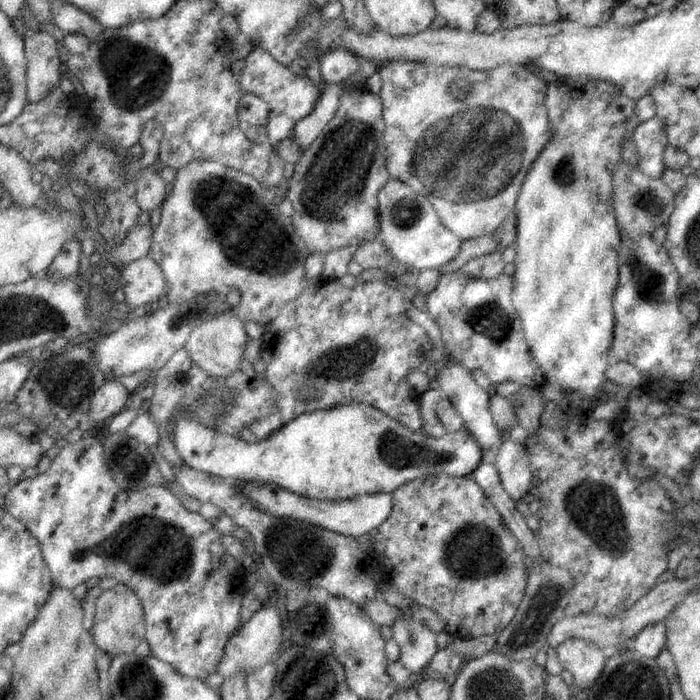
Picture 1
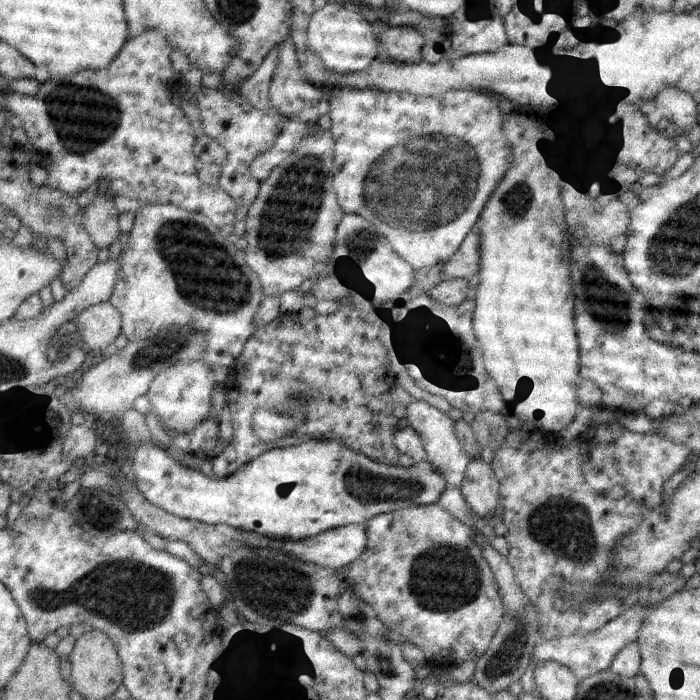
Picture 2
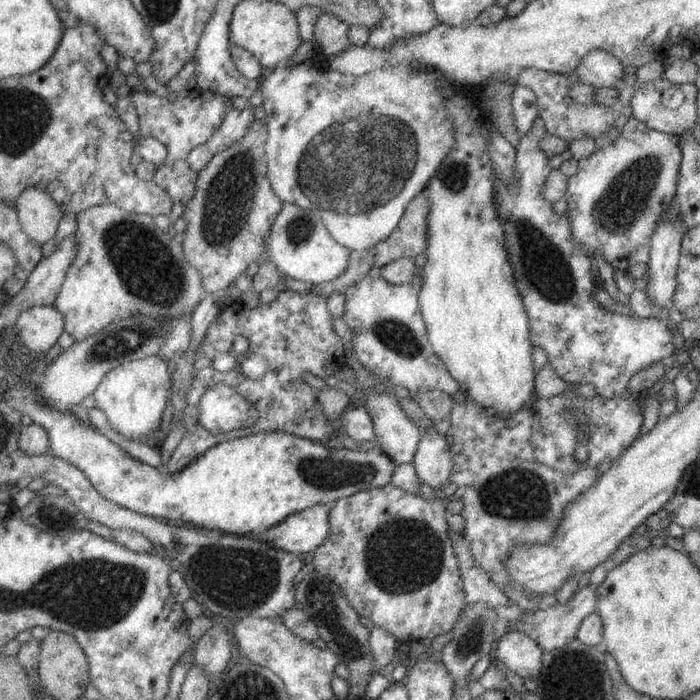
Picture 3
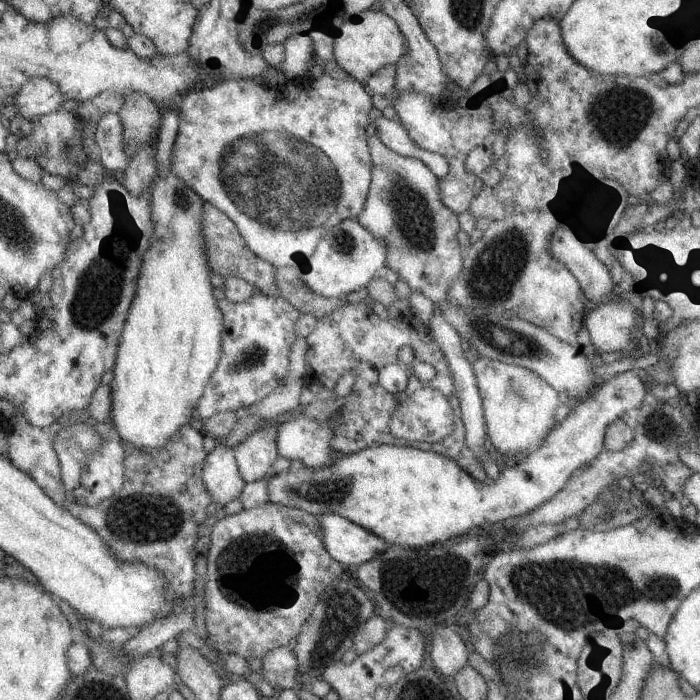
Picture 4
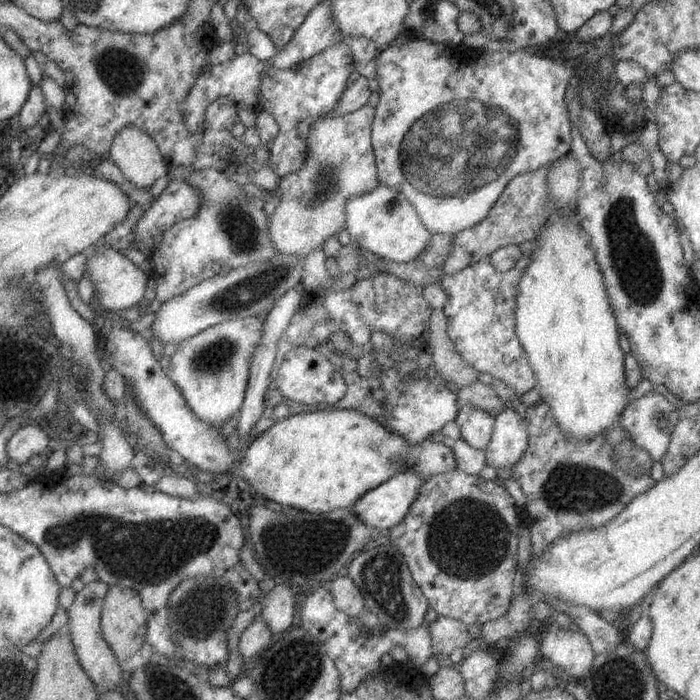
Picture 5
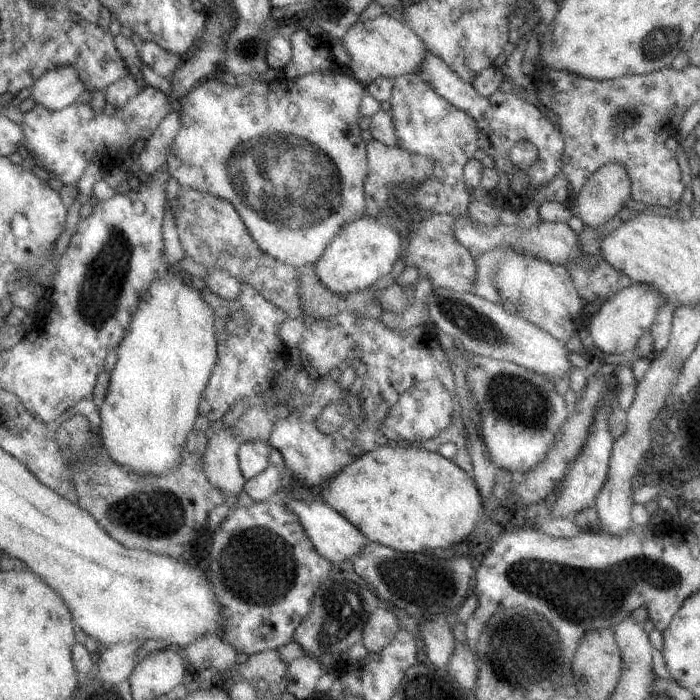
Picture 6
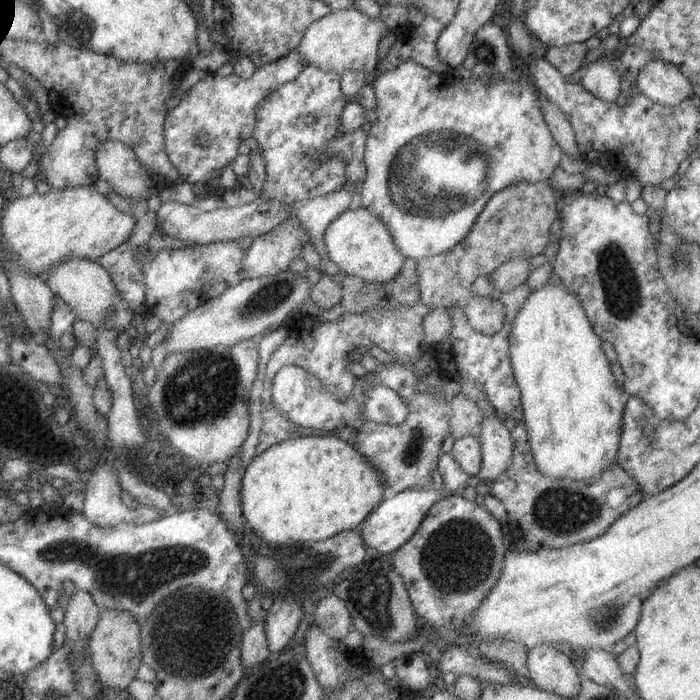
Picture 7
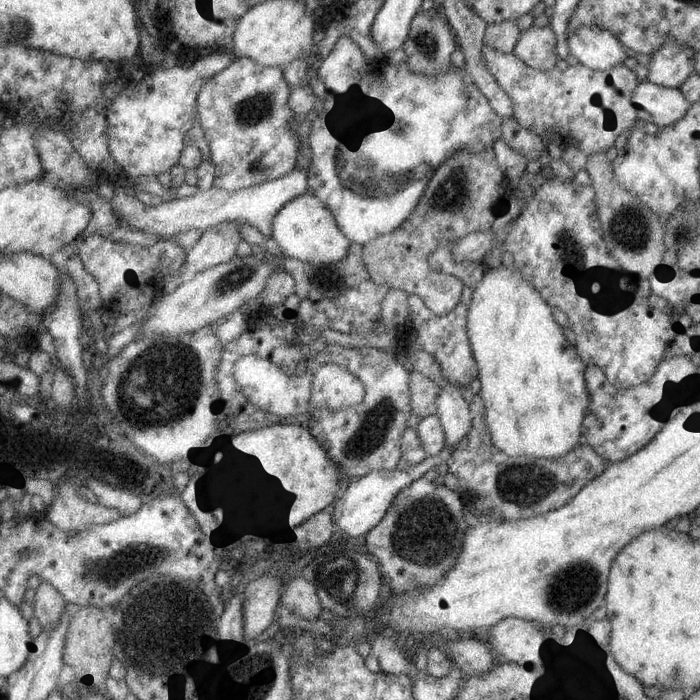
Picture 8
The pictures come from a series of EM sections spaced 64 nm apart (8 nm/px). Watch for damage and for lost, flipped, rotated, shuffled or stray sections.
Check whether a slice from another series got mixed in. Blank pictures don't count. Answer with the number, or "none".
none

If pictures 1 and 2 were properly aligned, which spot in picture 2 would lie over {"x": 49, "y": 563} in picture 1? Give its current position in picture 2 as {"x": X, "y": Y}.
{"x": 23, "y": 611}

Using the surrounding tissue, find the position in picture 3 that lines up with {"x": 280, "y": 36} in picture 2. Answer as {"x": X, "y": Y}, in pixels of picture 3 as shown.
{"x": 208, "y": 27}

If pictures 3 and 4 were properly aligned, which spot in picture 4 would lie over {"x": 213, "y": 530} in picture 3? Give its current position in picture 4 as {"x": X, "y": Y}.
{"x": 445, "y": 538}

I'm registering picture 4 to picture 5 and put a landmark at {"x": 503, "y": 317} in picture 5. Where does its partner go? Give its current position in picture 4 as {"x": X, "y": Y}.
{"x": 231, "y": 347}

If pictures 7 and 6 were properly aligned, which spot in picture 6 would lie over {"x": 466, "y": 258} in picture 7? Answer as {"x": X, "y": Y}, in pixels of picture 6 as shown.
{"x": 260, "y": 264}

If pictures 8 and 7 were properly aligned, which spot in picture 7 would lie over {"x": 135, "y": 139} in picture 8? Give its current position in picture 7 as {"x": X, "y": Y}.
{"x": 189, "y": 144}

